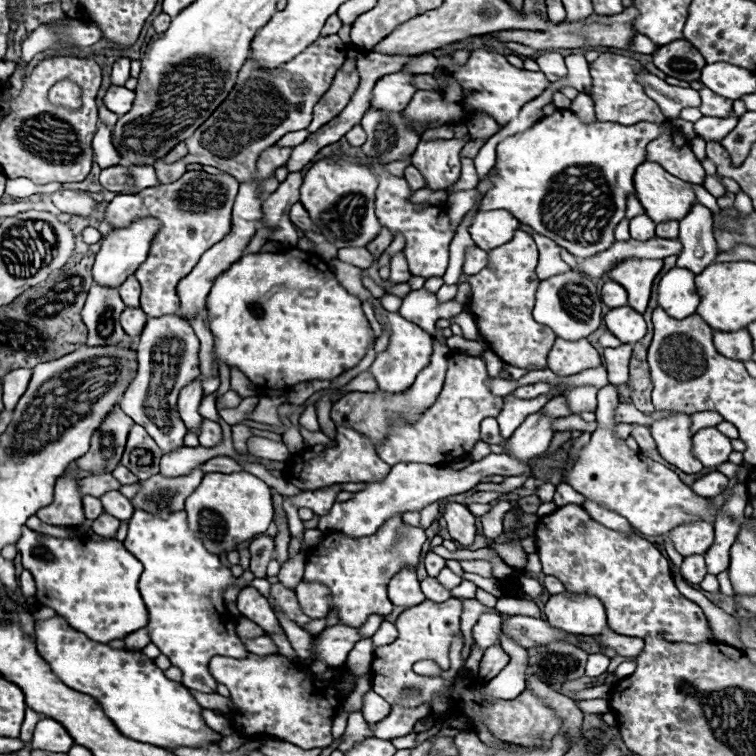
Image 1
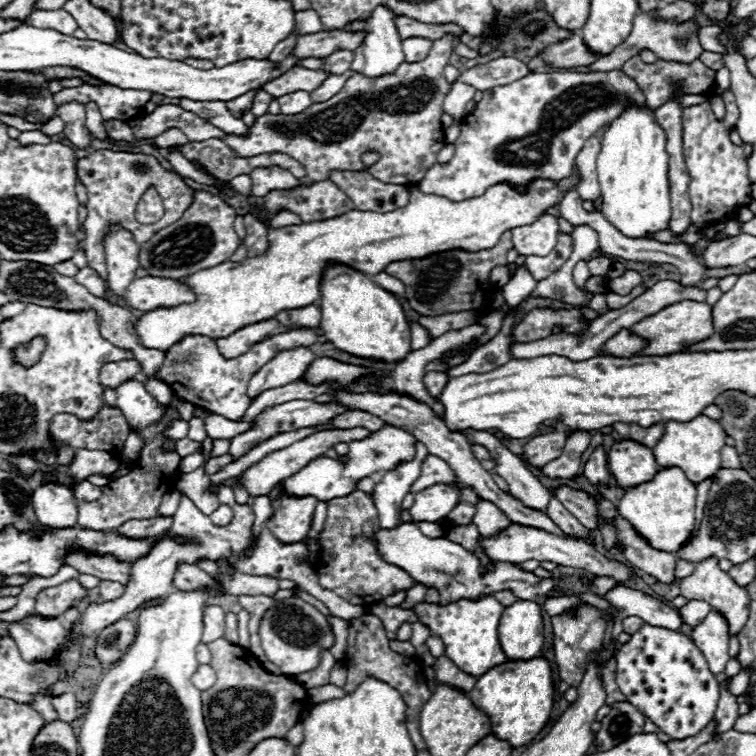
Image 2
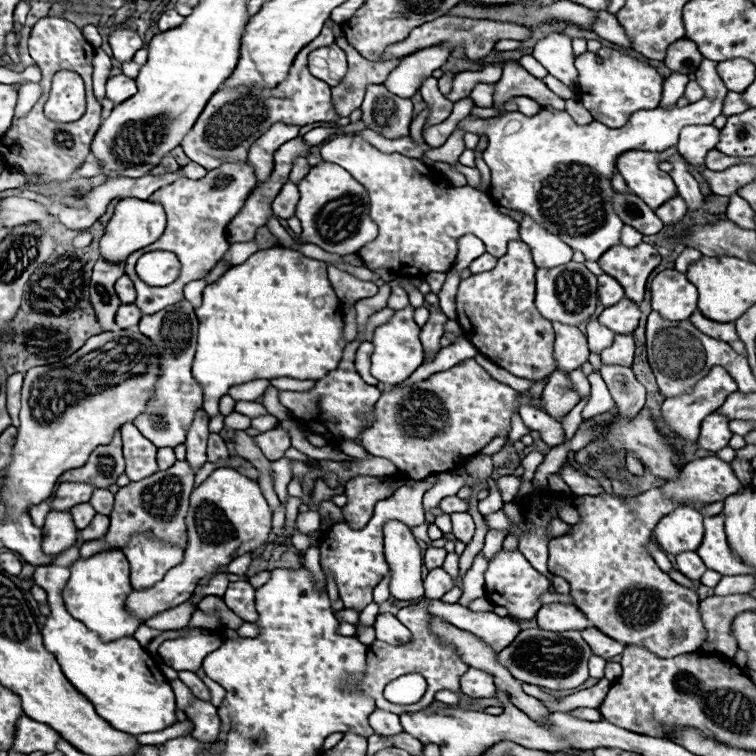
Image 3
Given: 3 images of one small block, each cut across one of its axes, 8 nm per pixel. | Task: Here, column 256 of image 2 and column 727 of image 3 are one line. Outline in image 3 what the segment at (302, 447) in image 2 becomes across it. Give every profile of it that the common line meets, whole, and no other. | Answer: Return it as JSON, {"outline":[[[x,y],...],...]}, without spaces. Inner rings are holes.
{"outline":[[[706,456],[688,462],[676,482],[660,486],[664,496],[672,502],[720,502],[740,490],[740,480],[728,462]]]}

